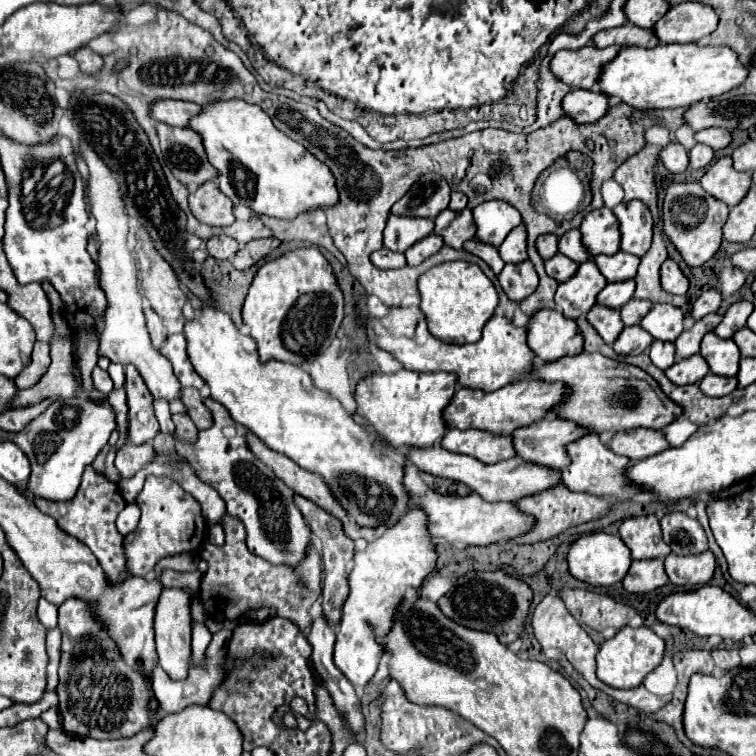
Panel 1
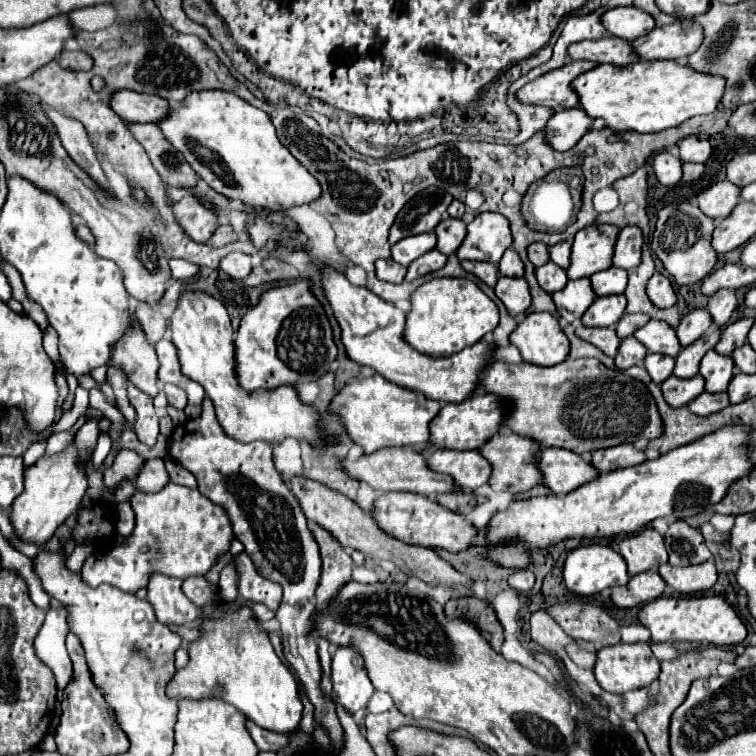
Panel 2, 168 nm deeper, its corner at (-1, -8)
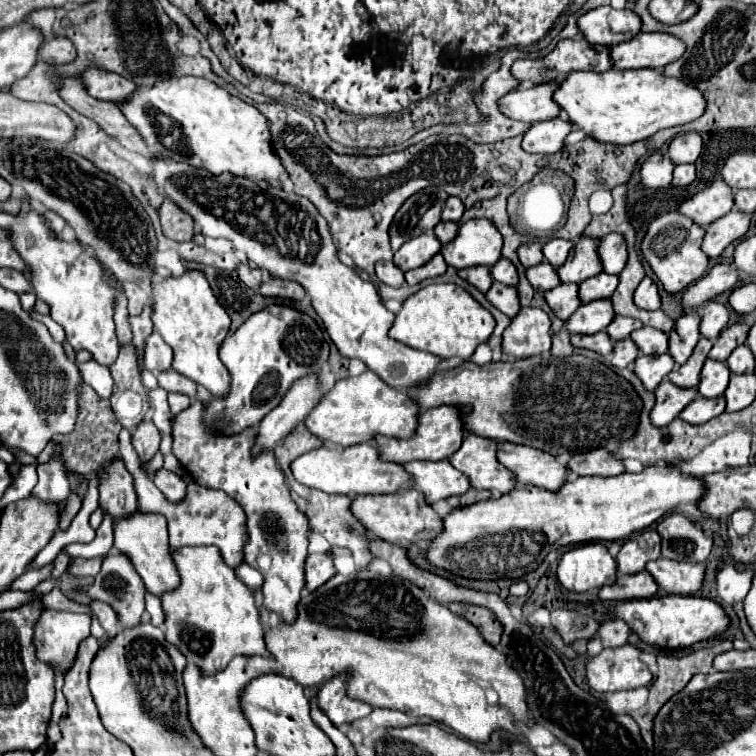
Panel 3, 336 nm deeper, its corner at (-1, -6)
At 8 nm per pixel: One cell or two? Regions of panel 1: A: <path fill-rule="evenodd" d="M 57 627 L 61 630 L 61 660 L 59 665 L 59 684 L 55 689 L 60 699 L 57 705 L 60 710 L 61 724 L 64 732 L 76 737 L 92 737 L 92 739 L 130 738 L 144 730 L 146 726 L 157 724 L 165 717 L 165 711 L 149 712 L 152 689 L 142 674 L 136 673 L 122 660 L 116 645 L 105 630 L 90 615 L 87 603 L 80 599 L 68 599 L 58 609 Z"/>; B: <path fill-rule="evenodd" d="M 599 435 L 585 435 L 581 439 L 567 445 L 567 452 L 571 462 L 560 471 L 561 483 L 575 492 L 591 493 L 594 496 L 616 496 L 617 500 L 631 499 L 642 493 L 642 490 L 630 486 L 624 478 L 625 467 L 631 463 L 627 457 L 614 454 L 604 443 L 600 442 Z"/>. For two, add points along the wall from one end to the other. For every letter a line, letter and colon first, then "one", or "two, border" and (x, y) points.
A: one
B: one

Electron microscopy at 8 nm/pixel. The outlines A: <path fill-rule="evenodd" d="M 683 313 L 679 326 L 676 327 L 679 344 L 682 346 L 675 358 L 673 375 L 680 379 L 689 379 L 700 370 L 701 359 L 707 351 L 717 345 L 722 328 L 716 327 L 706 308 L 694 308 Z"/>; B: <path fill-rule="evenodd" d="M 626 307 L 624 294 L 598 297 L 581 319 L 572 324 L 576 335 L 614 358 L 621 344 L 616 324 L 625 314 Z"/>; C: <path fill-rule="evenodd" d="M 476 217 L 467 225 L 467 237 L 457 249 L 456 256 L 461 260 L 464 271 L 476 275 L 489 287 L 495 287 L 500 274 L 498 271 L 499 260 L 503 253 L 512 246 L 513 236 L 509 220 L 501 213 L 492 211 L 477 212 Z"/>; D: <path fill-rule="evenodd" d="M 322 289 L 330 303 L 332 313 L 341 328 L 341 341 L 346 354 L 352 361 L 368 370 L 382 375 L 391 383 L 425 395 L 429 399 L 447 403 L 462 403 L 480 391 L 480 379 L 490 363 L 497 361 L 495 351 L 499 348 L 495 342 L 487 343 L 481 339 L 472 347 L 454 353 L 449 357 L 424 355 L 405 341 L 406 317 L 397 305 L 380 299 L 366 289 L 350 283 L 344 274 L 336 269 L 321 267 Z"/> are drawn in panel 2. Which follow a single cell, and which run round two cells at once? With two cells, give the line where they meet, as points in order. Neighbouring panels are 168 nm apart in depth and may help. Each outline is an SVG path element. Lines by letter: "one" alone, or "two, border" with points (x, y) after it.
A: two, border (713, 325), (693, 342), (682, 347)
B: two, border (579, 321), (586, 326), (615, 326)
C: two, border (461, 260), (490, 261), (497, 264)
D: one

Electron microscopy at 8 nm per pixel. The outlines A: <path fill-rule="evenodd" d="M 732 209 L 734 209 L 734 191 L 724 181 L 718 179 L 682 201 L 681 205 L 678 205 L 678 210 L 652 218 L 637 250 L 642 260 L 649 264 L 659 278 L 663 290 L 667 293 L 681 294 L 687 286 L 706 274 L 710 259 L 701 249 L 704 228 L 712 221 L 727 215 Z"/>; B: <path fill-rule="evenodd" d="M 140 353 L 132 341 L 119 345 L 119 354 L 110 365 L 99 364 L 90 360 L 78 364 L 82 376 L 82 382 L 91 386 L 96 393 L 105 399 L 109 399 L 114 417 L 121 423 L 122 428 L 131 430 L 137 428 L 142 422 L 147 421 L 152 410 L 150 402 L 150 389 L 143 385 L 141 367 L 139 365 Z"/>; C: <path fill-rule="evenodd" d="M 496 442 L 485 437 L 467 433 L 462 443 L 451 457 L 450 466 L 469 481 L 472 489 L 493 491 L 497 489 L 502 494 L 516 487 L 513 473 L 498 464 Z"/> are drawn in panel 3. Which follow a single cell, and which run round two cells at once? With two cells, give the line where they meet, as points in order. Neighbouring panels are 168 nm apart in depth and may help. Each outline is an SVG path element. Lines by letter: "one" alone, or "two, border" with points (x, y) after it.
A: two, border (677, 211), (687, 216), (694, 223), (704, 227)
B: two, border (109, 365), (113, 382), (109, 399)
C: one

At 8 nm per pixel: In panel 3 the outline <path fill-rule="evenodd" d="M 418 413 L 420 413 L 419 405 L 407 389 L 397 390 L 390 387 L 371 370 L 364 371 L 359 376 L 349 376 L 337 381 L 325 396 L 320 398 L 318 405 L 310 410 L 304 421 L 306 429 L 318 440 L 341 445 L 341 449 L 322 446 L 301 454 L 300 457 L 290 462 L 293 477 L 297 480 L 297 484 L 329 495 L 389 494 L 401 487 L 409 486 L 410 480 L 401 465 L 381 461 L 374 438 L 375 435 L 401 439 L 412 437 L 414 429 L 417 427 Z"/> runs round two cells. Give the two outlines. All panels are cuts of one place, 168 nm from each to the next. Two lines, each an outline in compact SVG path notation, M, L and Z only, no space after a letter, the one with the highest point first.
M367 370L362 375L337 381L304 421L306 429L318 440L348 447L361 442L374 442L375 435L401 439L412 437L418 413L419 405L407 389L390 387L373 371Z
M361 442L348 447L318 447L290 462L297 484L329 495L389 494L409 486L405 469L398 463L381 461L374 442Z

